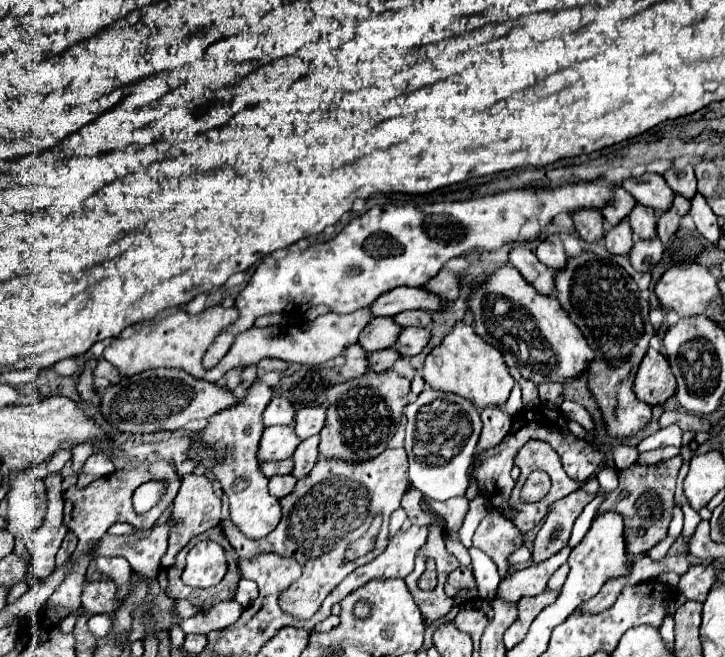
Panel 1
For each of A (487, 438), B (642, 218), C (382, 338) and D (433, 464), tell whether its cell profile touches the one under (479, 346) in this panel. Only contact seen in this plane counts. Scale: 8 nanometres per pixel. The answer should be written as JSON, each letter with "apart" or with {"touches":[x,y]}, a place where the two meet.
{"A":{"touches":[491,406]},"B":"apart","C":"apart","D":{"touches":[454,394]}}

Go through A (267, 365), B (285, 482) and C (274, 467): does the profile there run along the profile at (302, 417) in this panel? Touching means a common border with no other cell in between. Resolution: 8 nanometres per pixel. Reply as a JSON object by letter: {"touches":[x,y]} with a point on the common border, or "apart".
{"A":"apart","B":"apart","C":"apart"}

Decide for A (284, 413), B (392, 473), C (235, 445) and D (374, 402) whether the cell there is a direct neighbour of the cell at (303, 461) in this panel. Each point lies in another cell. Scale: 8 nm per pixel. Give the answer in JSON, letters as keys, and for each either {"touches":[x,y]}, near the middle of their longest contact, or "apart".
{"A":"apart","B":{"touches":[311,470]},"C":"apart","D":{"touches":[318,446]}}

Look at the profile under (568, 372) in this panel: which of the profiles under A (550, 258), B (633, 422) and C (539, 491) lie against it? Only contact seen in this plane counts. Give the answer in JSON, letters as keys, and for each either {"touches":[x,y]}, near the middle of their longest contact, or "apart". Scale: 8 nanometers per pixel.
{"A":{"touches":[543,263]},"B":{"touches":[573,322]},"C":"apart"}

